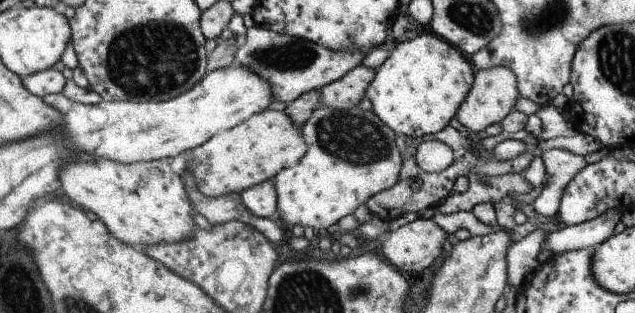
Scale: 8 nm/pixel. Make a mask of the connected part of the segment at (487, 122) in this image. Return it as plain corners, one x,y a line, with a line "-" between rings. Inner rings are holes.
496,66
478,70
474,76
474,83
466,99
459,105
456,118
460,123
469,129
471,138
490,127
493,123
501,121
514,110
516,101
520,98
520,92
517,84
517,77
510,68

